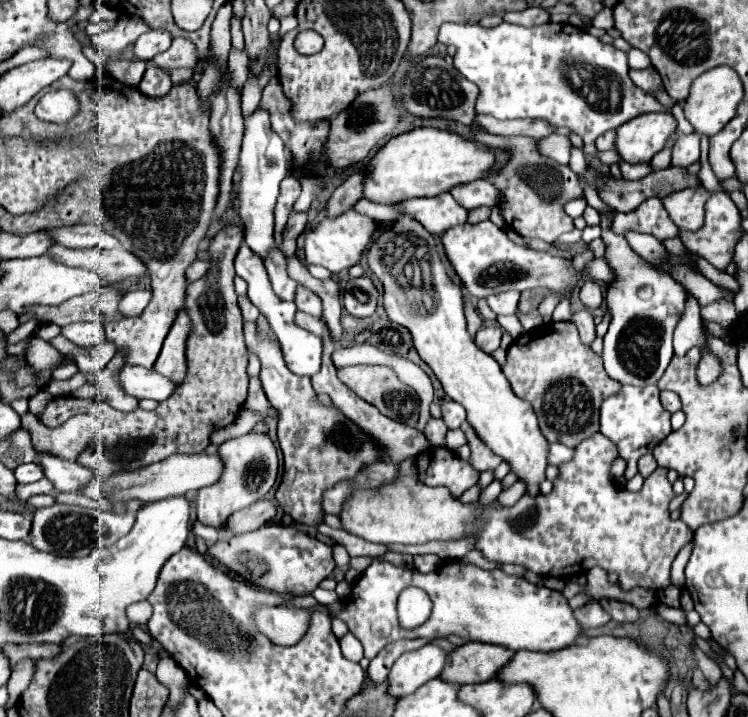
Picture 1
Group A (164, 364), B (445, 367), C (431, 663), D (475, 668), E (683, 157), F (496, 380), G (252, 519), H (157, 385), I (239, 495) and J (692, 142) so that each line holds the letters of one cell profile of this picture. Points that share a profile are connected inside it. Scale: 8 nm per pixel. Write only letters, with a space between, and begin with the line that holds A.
A
B F
C
D
E J
G
H
I

